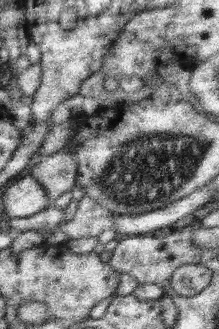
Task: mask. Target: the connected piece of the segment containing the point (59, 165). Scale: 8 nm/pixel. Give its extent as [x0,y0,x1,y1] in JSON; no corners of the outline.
[30,150,77,206]

